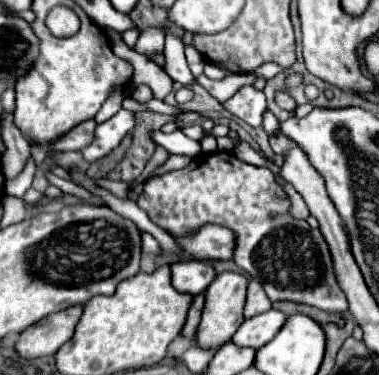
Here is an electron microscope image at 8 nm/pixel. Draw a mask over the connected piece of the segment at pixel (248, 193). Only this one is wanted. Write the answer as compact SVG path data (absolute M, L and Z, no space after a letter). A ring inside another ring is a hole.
M213 152L195 156L189 166L163 176L149 178L137 204L149 214L149 218L173 236L185 236L205 224L219 224L235 232L233 262L243 268L253 280L261 282L269 298L291 300L321 308L325 312L345 312L347 300L333 276L333 262L325 238L319 230L313 230L305 220L289 216L289 196L277 184L275 174L269 168L257 168L247 162L235 160L233 152Z

